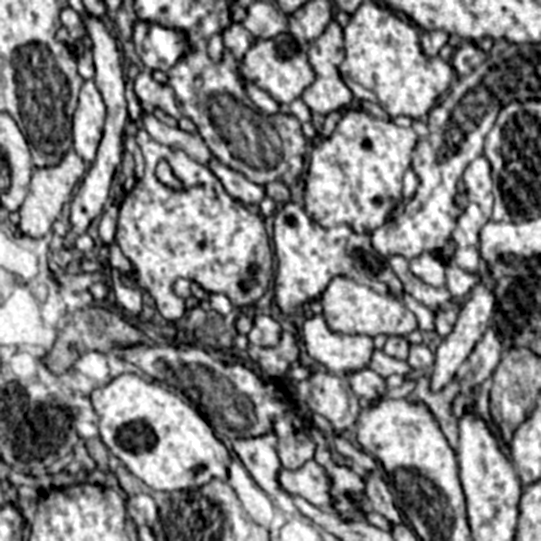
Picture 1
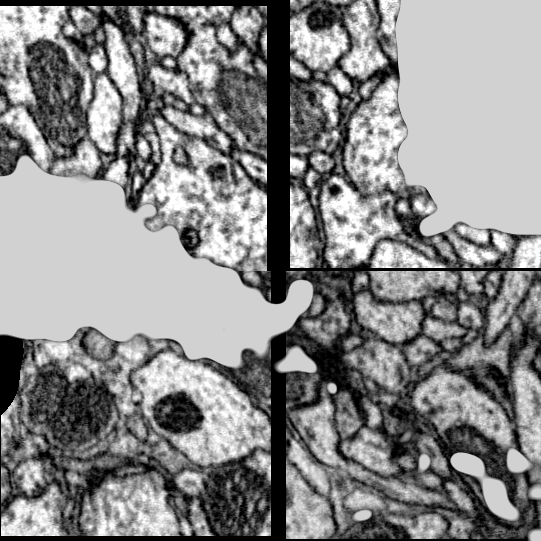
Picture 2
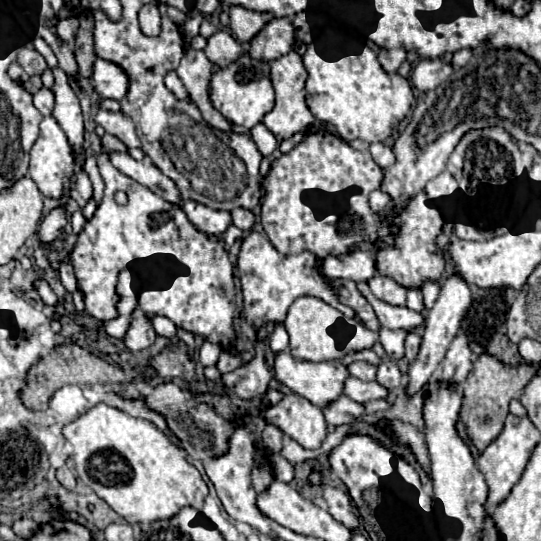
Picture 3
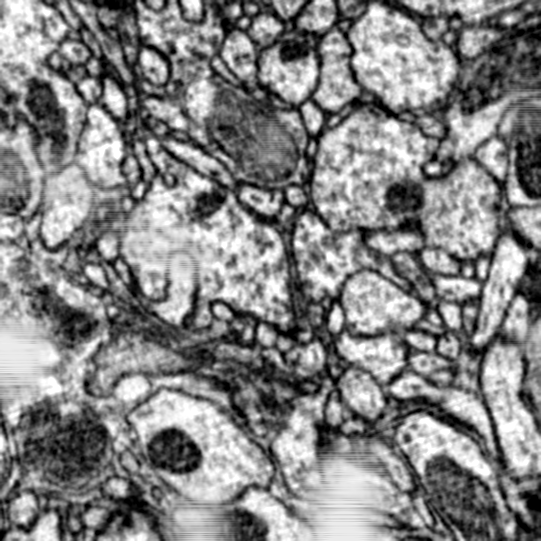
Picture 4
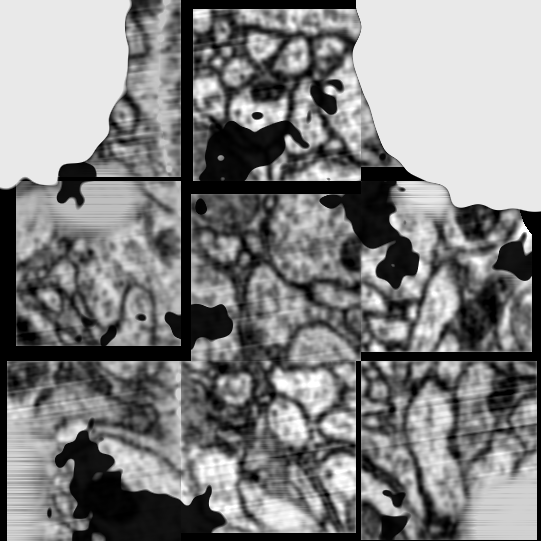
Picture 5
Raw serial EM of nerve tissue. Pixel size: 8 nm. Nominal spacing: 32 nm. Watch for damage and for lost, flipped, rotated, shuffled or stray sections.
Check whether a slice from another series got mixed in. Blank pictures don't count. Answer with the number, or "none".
none

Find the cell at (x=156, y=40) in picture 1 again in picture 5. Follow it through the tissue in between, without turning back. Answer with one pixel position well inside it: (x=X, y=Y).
(x=122, y=113)

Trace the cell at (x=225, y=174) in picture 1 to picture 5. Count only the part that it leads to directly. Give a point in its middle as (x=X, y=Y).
(x=223, y=249)

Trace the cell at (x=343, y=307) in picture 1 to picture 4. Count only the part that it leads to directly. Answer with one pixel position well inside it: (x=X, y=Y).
(x=374, y=306)

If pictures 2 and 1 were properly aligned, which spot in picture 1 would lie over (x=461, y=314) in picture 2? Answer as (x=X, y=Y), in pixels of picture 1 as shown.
(x=413, y=352)

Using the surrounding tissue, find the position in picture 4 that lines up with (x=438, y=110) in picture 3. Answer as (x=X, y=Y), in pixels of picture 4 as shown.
(x=484, y=78)

